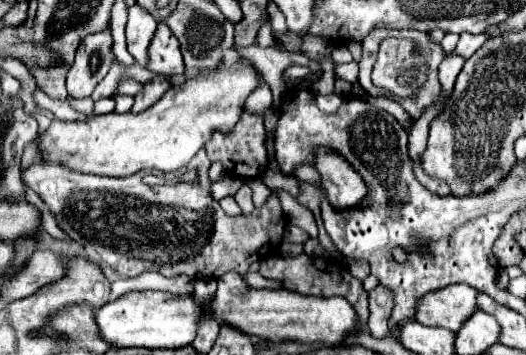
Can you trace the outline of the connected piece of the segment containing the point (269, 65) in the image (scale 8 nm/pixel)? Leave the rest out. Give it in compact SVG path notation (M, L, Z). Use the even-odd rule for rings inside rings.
M258 44L244 48L237 48L234 45L231 48L239 54L239 58L248 59L258 71L262 71L262 77L266 79L266 83L272 89L273 102L271 107L276 105L278 110L282 105L282 97L287 90L284 81L282 81L282 71L286 67L290 67L292 63L304 65L312 71L310 83L318 83L322 79L322 67L320 67L318 61L312 61L302 53L290 53L282 45L268 47L268 49L262 49L262 47L258 47Z

